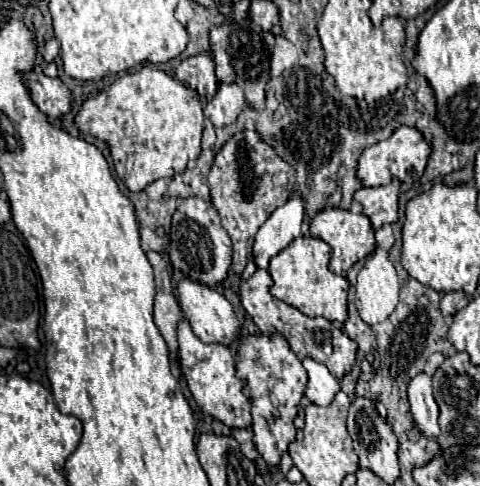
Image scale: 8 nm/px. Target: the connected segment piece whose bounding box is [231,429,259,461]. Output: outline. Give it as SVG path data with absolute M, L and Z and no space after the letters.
M233 429L231 435L239 441L241 451L243 451L243 455L247 455L247 459L255 461L259 457L259 453L255 449L255 443L253 443L253 431L251 429Z

